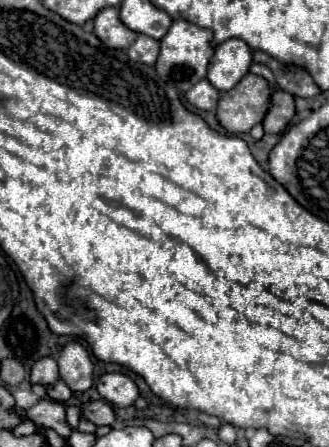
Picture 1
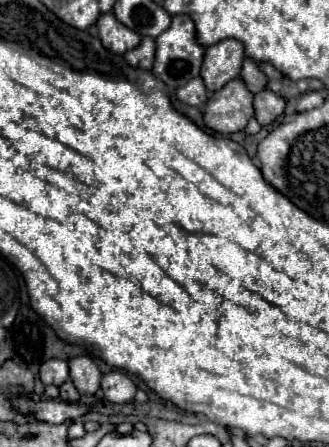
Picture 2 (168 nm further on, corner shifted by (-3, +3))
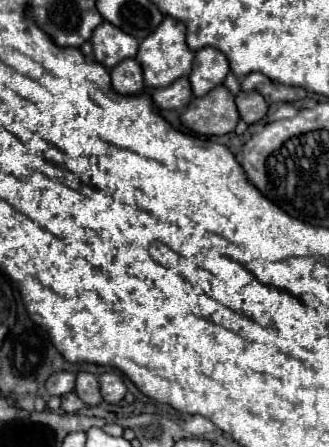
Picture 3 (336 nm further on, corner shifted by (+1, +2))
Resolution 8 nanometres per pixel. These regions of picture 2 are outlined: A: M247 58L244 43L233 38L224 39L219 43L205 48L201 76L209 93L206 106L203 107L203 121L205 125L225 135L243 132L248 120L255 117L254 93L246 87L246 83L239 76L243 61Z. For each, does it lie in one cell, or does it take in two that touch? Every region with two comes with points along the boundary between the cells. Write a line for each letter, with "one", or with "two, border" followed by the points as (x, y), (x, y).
A: two, border (239, 76), (232, 78), (224, 86), (209, 94)

